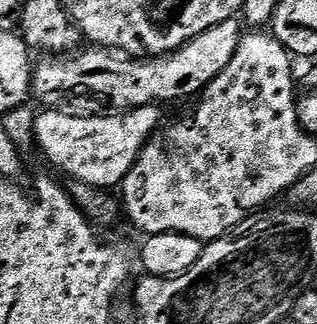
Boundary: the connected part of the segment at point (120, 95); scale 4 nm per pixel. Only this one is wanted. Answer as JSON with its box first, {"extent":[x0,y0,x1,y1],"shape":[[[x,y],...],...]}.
{"extent":[31,17,243,115],"shape":[[[234,17],[223,21],[219,25],[211,25],[211,29],[207,29],[203,33],[199,33],[199,37],[195,37],[191,42],[184,43],[183,46],[177,50],[172,51],[169,55],[159,55],[156,57],[122,57],[120,54],[114,53],[109,49],[89,49],[93,51],[85,51],[86,49],[78,50],[76,53],[66,54],[64,57],[45,57],[42,63],[38,62],[33,69],[33,90],[31,92],[34,100],[38,99],[45,109],[56,109],[58,111],[65,111],[69,115],[103,115],[106,113],[116,113],[118,111],[127,111],[131,107],[152,107],[154,105],[166,105],[165,103],[173,103],[176,99],[189,99],[200,96],[201,92],[205,90],[207,84],[215,81],[215,77],[219,77],[219,73],[223,69],[227,69],[227,65],[231,65],[231,57],[235,57],[235,49],[239,49],[239,41],[243,34],[243,23],[240,18]]]}

